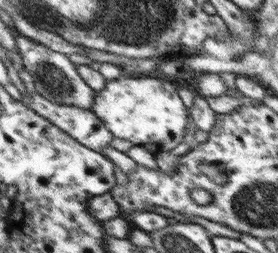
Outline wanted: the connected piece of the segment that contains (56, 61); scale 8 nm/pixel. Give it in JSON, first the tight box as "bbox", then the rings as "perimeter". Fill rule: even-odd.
{"bbox":[16,34,96,110],"perimeter":[[[22,34],[16,38],[16,47],[23,60],[24,69],[34,79],[35,90],[47,100],[55,104],[66,104],[67,106],[78,106],[85,110],[91,110],[94,105],[96,91],[94,91],[81,78],[77,72],[76,64],[71,62],[67,55],[51,50],[43,44],[39,44]]]}

